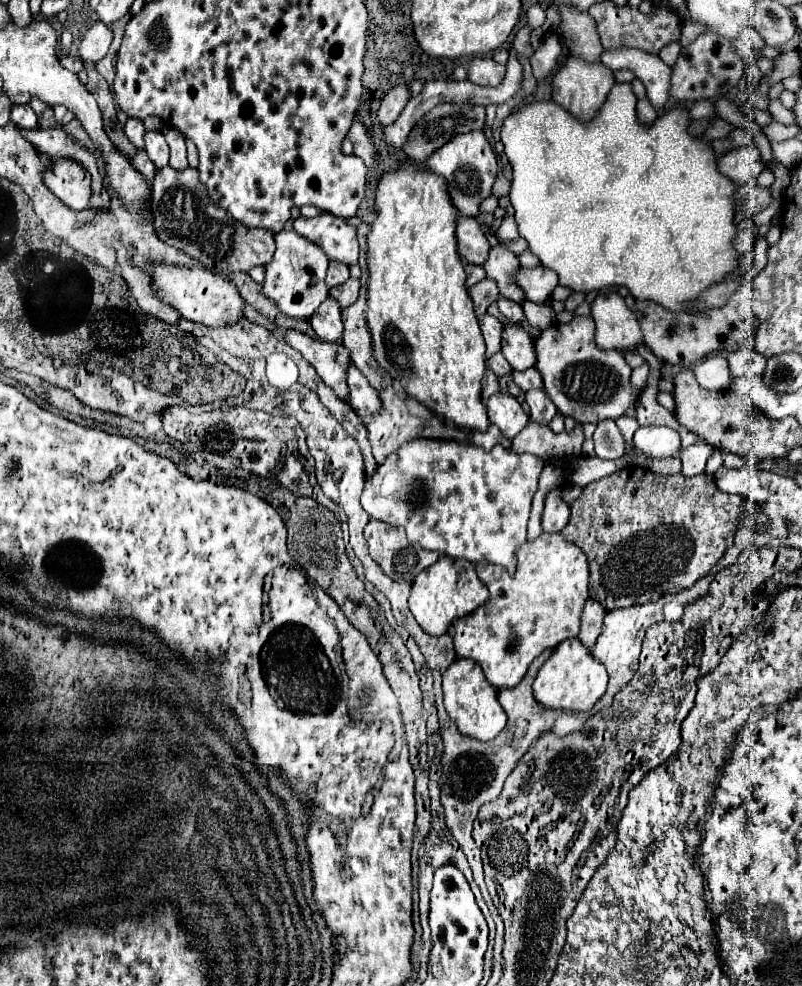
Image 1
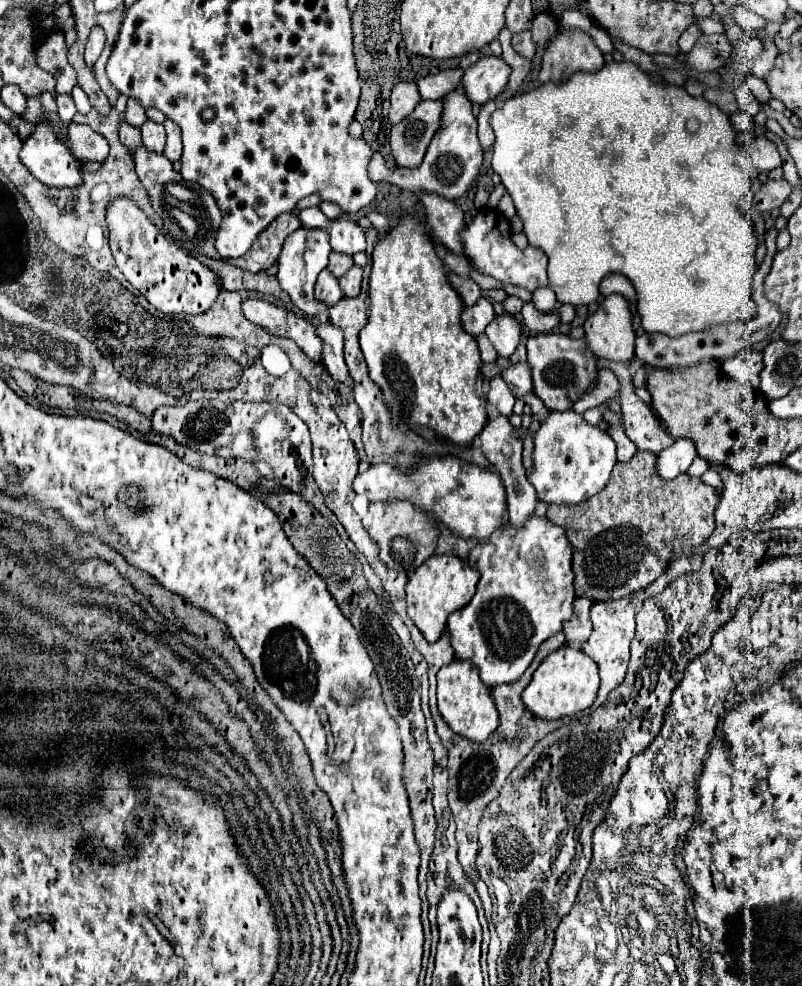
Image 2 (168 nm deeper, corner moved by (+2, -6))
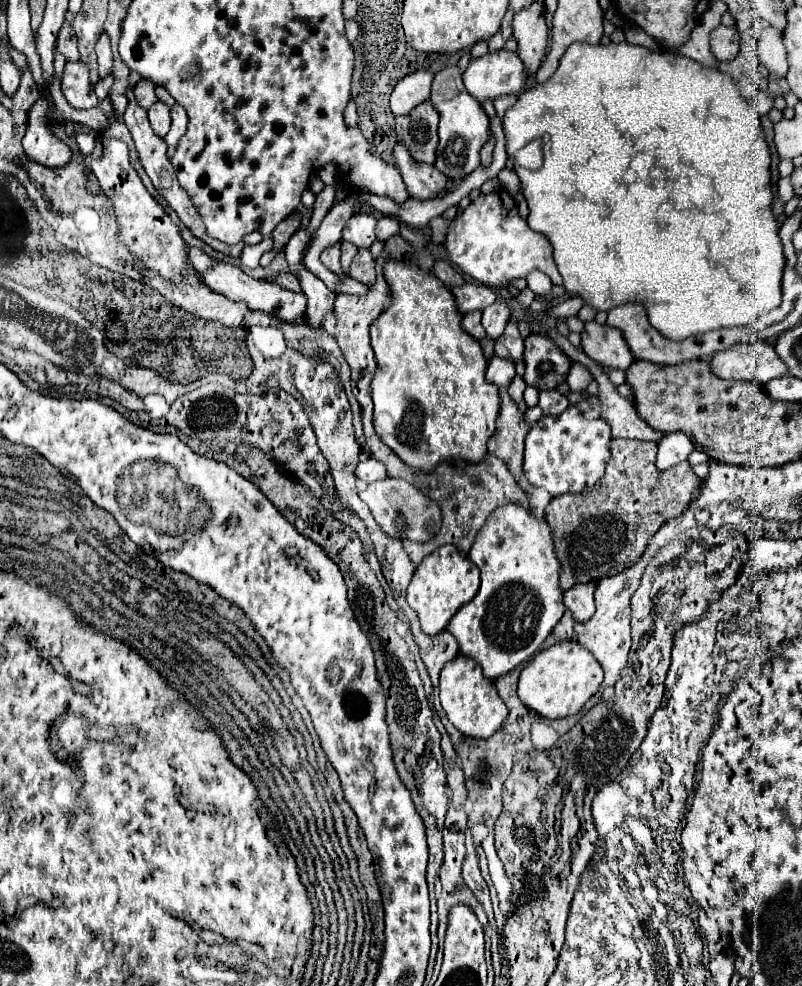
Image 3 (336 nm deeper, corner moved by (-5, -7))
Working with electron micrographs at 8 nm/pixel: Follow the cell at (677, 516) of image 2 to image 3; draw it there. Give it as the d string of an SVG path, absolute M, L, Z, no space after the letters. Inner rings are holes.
M616 438L610 444L612 458L606 466L604 478L594 486L594 490L586 494L568 494L552 498L546 506L546 520L556 536L556 554L562 564L560 588L568 590L574 584L588 584L602 580L604 576L616 576L628 568L628 564L636 564L648 544L650 538L670 520L682 516L682 512L696 500L696 492L700 490L700 478L694 474L688 462L676 464L664 472L656 470L656 442L638 442Z

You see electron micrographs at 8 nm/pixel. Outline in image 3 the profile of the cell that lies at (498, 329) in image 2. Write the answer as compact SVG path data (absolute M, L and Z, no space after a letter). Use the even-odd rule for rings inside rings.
M496 302L496 304L488 306L488 308L484 308L484 312L482 312L482 326L486 328L486 332L488 332L488 336L492 340L498 340L504 334L508 318L510 318L508 306L504 302Z

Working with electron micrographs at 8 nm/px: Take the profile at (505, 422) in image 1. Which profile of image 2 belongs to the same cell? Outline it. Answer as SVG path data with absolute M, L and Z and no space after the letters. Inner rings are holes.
M493 377L491 381L489 381L489 393L487 393L487 399L489 399L489 403L491 405L495 405L499 411L501 411L501 415L511 415L513 413L513 403L515 403L515 397L513 397L513 393L509 391L509 387L507 387L507 383L505 383L505 379L503 377Z

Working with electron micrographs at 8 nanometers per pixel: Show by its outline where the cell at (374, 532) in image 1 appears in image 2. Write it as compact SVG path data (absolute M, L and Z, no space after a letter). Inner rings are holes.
M403 499L369 503L363 525L369 531L371 539L379 545L381 561L387 563L391 569L405 571L407 575L411 575L427 557L431 557L437 547L439 525L433 523L433 519L425 511L413 507L413 503Z

